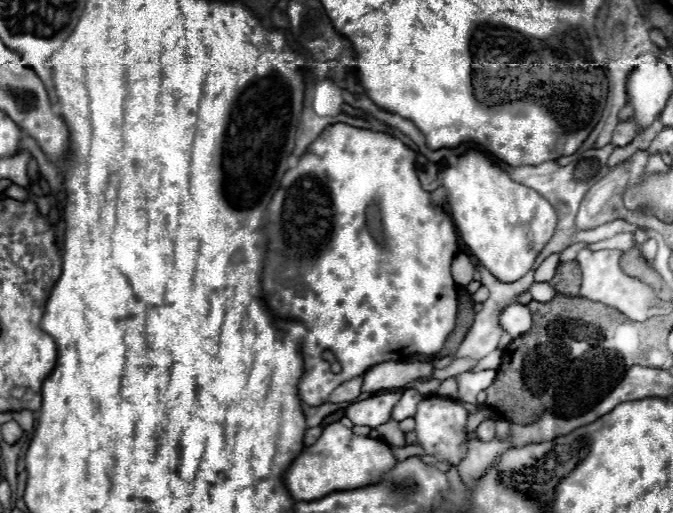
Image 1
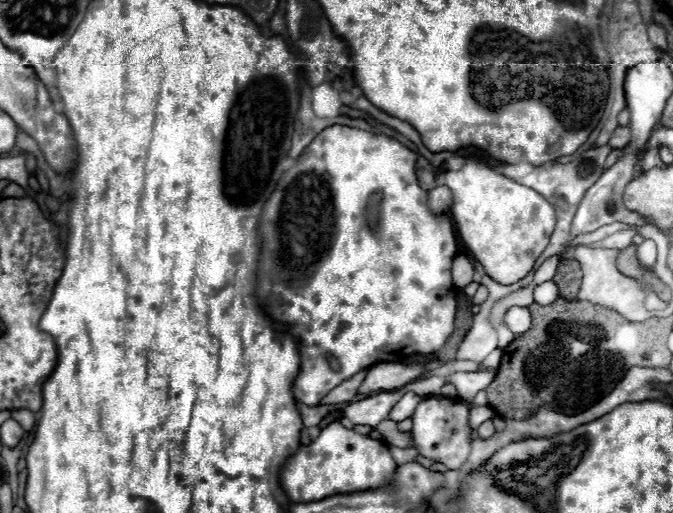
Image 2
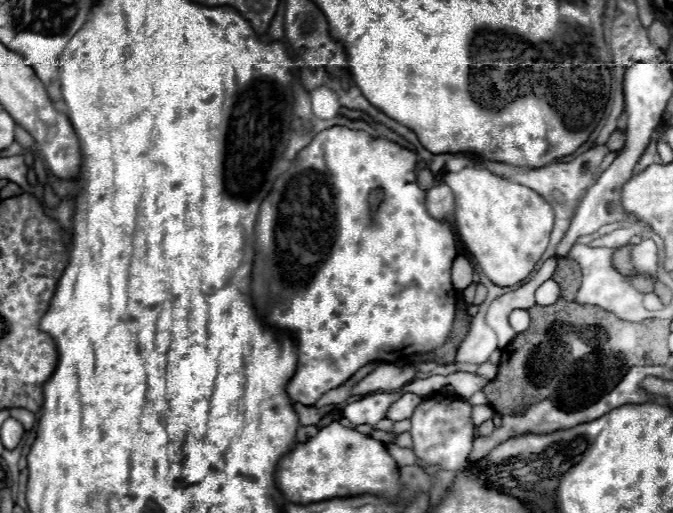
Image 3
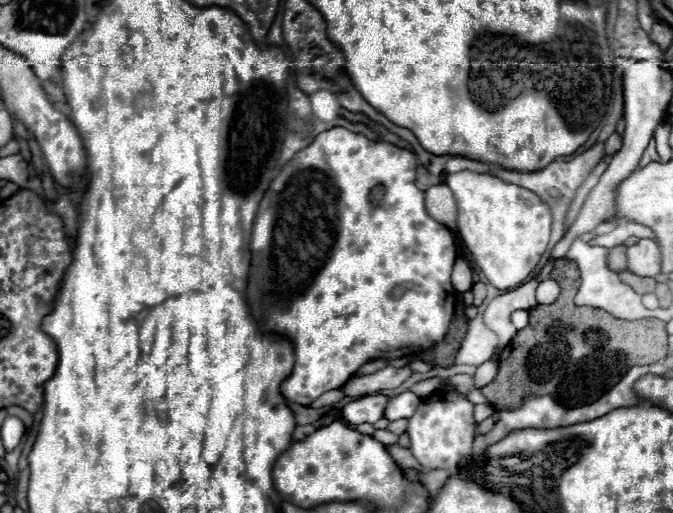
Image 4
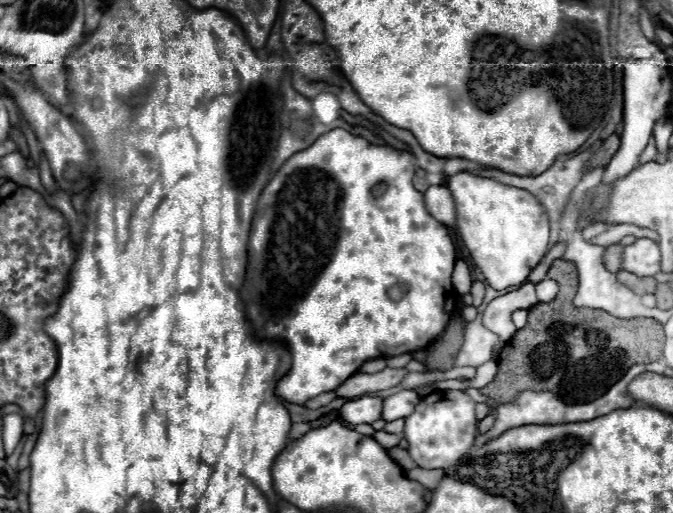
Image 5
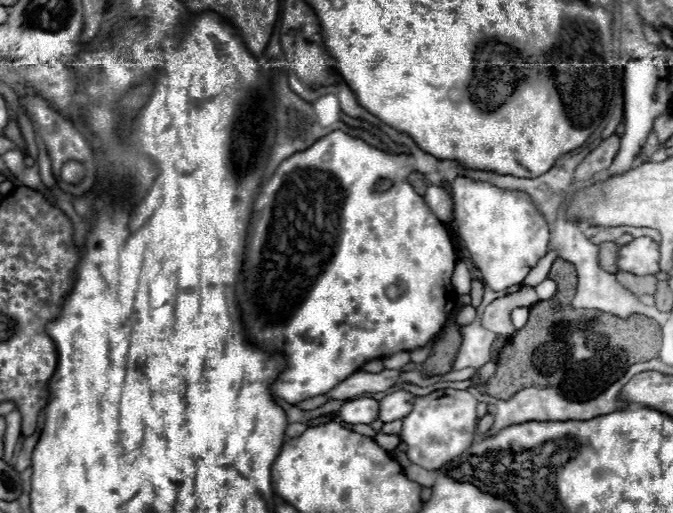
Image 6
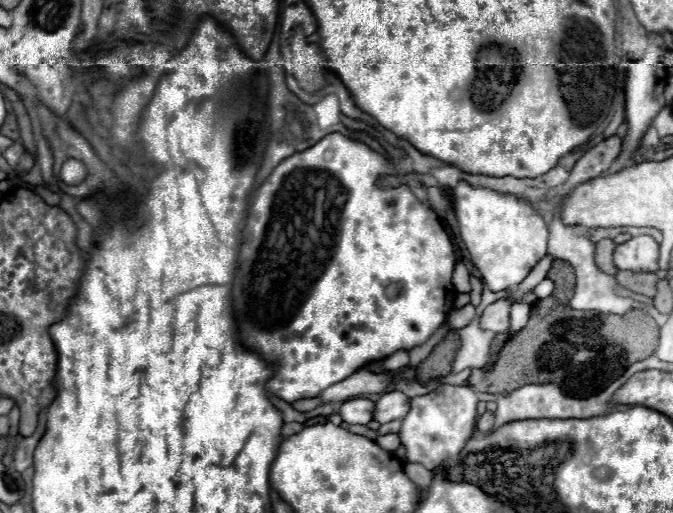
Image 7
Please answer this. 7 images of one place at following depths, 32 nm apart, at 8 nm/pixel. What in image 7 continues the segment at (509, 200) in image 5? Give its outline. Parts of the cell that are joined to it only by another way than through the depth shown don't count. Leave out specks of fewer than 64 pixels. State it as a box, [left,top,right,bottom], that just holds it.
[454,182,548,292]

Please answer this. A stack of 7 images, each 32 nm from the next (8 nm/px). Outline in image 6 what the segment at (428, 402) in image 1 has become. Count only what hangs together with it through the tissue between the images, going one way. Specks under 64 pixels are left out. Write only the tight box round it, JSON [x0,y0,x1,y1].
[400,390,478,470]

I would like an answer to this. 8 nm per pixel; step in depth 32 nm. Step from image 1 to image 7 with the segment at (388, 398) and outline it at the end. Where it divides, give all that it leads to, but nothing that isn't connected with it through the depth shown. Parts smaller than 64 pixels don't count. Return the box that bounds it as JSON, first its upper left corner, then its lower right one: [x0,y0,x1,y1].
[338,398,374,424]

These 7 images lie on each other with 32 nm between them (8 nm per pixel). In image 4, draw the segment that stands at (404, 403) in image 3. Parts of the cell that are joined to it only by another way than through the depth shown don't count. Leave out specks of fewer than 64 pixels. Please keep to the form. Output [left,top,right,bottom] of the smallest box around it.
[384,392,422,422]

